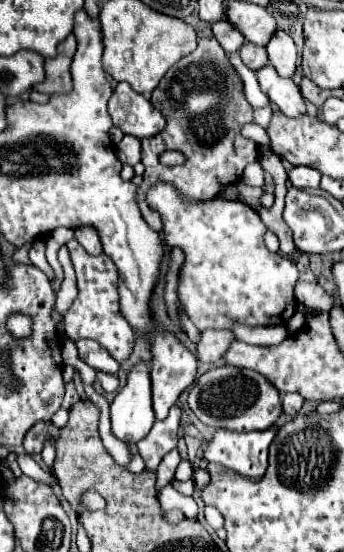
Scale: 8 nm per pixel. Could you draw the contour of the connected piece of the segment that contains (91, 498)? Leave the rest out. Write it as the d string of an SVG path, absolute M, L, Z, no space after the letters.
M89 490L83 494L82 509L80 513L89 510L99 510L105 508L105 500L96 491Z

